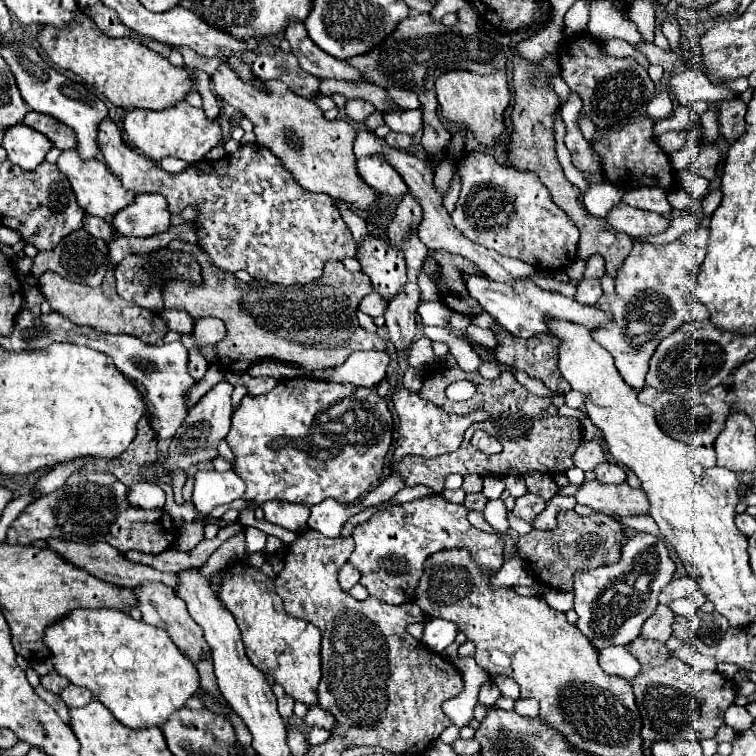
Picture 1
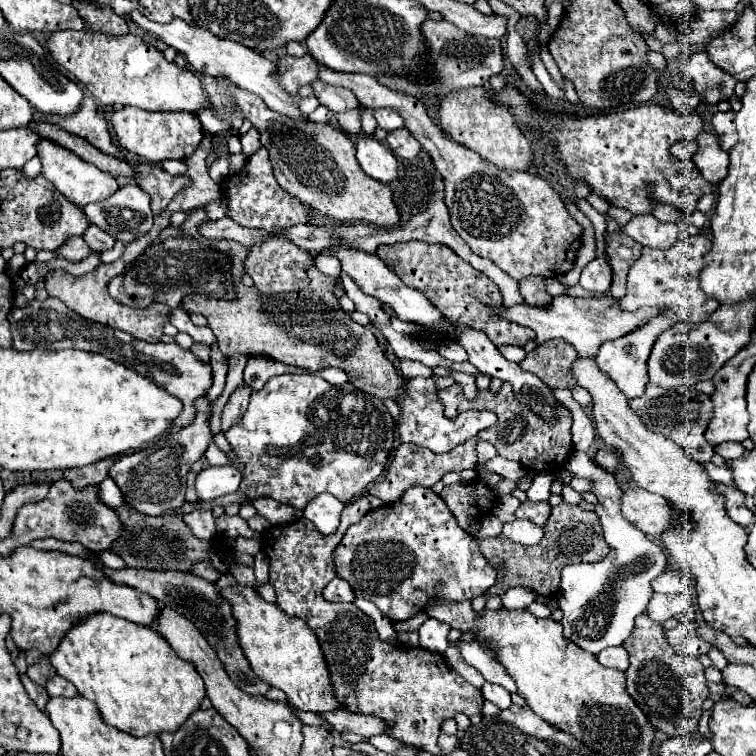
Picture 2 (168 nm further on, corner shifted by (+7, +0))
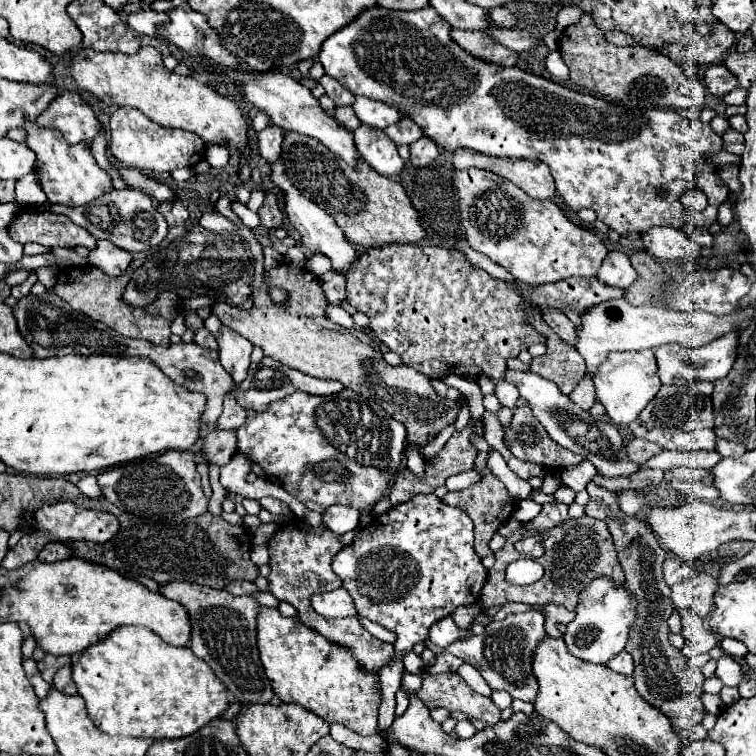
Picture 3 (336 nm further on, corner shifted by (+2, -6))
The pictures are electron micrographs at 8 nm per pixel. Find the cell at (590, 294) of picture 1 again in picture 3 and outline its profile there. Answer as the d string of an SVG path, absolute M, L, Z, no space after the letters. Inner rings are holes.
M617 249L617 251L611 251L607 255L607 259L603 261L597 277L607 285L627 289L629 285L633 285L633 281L637 281L637 271L633 269L629 257L623 251Z

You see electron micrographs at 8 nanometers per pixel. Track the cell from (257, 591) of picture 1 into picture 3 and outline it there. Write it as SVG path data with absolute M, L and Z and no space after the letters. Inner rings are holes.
M261 607L257 617L257 645L261 663L275 695L283 703L297 703L329 723L341 723L359 735L375 735L381 683L373 673L363 673L349 649L327 641L297 619L283 617L277 609Z

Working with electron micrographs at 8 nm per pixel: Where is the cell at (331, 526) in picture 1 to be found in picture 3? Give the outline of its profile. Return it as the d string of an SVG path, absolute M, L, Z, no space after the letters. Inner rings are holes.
M333 505L327 509L327 513L323 513L325 527L337 535L353 531L359 525L359 517L361 513L357 509L345 507L345 505Z

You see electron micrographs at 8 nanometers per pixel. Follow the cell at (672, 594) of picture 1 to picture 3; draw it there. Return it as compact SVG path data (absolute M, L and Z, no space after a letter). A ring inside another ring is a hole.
M667 559L663 565L663 573L665 573L665 581L669 585L675 585L681 583L683 579L689 579L693 575L693 569L681 559Z

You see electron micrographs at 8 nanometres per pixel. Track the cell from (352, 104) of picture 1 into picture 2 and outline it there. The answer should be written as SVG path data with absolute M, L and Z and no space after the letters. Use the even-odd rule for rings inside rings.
M314 81L312 89L314 89L318 101L322 105L326 105L332 113L344 113L344 111L360 107L356 95L344 87L332 87L332 85L326 85L322 81Z

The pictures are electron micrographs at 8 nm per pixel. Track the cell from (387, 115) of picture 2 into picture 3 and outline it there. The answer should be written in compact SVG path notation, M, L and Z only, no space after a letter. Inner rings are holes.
M357 97L355 103L351 105L353 113L359 117L361 123L385 129L401 119L399 111L393 109L391 105L385 105L383 101L373 101L369 97Z

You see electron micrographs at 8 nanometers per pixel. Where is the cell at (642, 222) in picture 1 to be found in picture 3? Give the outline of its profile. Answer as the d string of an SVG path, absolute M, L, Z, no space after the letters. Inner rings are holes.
M653 227L643 235L649 255L661 261L699 261L701 247L685 237L685 231L673 227Z

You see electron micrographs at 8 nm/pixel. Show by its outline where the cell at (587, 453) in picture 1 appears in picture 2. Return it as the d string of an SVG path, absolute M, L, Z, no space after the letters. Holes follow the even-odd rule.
M600 449L600 451L596 451L594 461L596 461L598 465L602 465L604 469L608 469L608 471L616 471L616 469L618 469L618 455L616 455L614 451L610 451L610 449Z

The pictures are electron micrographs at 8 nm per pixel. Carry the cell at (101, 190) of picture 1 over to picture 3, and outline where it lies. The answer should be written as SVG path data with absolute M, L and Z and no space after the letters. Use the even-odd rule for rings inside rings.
M29 121L29 125L23 125L23 129L27 133L27 137L25 137L27 147L37 155L35 173L37 173L37 179L39 179L49 203L63 203L69 207L77 207L77 205L85 205L113 189L109 173L97 165L87 143L69 145L63 139L63 135L57 133L57 129L41 129L37 123L31 123L31 121Z

